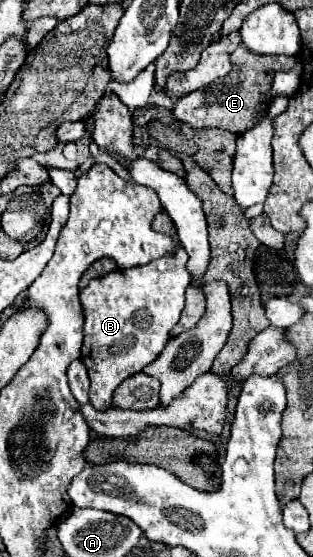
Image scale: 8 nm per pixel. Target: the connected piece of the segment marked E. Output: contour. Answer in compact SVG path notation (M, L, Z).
M239 46L231 54L231 74L227 74L219 82L213 82L209 88L179 98L173 106L173 116L193 128L223 128L233 134L243 134L247 126L251 126L251 122L255 120L255 106L259 104L261 96L271 88L275 72L287 72L293 68L293 64L293 56L259 56Z

